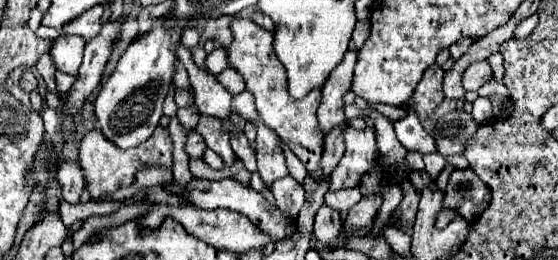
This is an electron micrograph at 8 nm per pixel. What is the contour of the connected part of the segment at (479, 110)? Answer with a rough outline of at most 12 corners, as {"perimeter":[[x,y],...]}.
{"perimeter":[[489,98],[473,102],[473,120],[489,122],[493,116]]}

